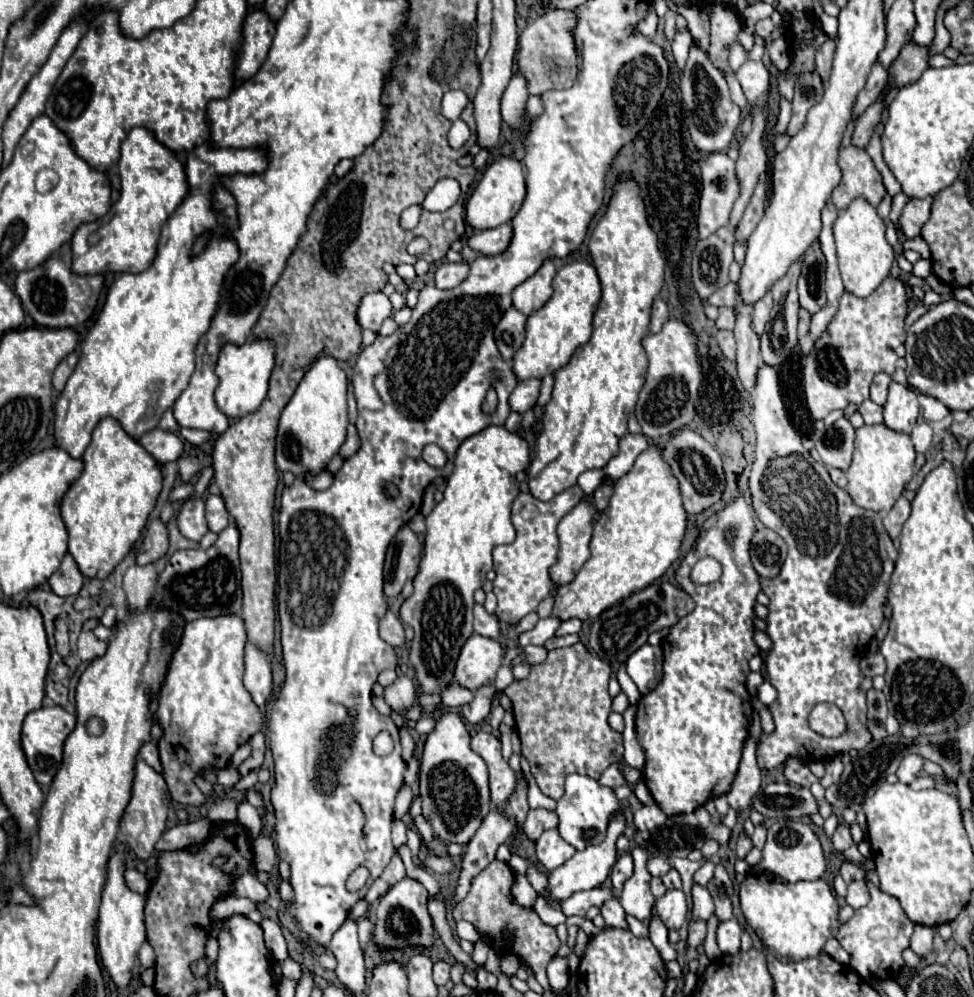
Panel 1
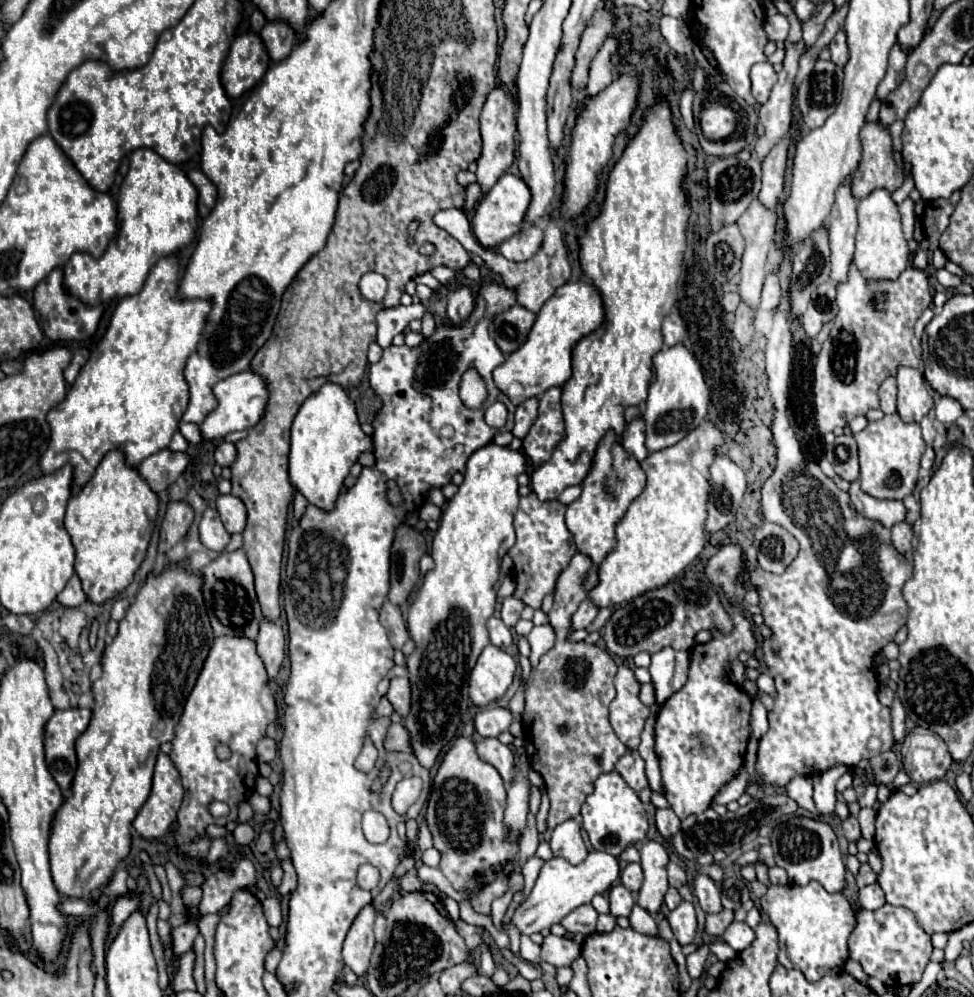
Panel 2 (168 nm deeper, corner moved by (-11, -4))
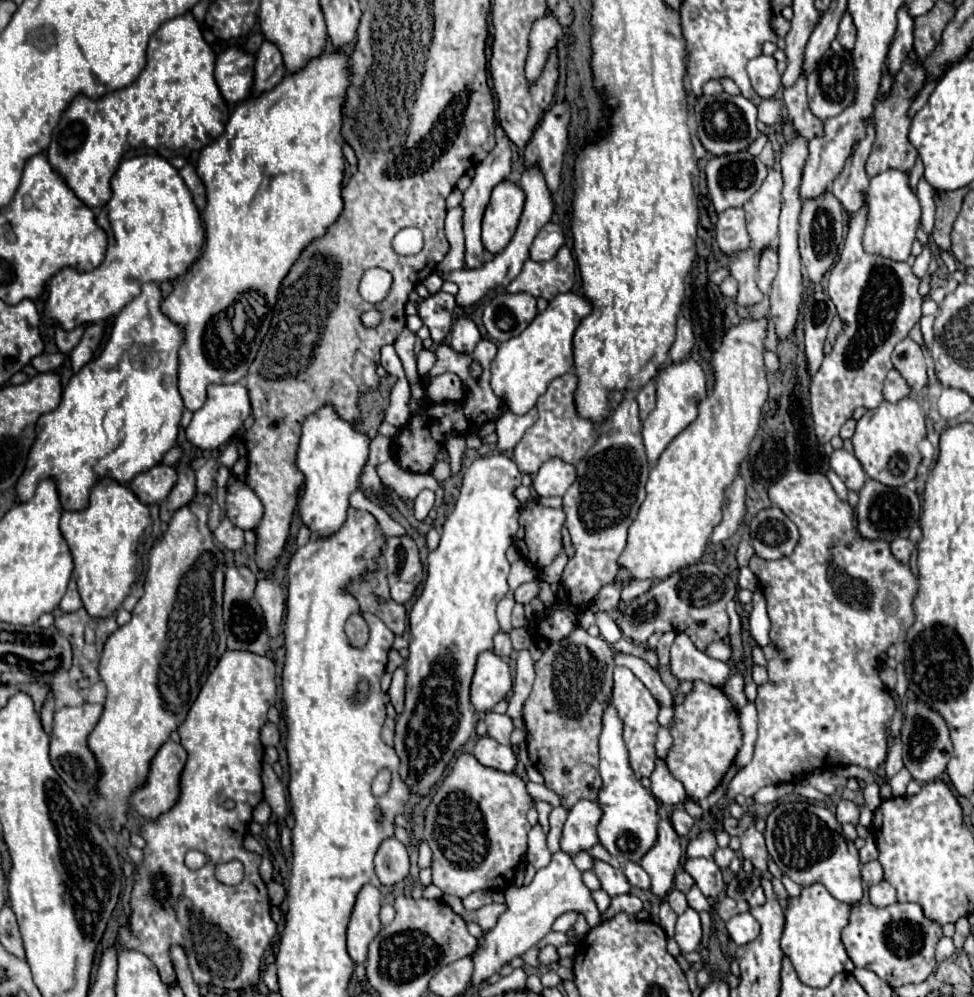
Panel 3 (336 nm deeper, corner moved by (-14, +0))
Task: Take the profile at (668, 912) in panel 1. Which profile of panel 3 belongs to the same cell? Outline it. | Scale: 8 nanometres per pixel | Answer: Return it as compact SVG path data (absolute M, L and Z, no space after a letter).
M687 908L677 918L675 940L679 944L681 954L695 952L699 948L699 944L701 944L701 922L699 922L699 914L693 908Z

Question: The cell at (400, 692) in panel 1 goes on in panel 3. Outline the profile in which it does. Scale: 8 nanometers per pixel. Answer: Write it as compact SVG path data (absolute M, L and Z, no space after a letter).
M397 668L393 672L393 682L389 688L389 696L391 696L391 704L397 710L397 714L403 712L403 700L405 700L405 670Z

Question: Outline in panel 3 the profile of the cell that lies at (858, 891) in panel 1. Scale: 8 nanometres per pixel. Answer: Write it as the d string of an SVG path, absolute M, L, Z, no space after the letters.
M883 880L883 882L869 888L869 900L873 906L891 906L897 902L895 888Z

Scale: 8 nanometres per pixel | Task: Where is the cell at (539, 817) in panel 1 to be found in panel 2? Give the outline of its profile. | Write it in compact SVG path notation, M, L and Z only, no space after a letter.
M578 552L558 576L554 606L548 614L550 624L556 630L556 644L540 658L526 688L526 710L522 716L526 752L530 766L544 778L550 798L546 830L538 836L540 842L548 842L552 830L560 822L576 818L584 798L594 790L596 778L604 772L614 772L616 762L628 754L628 746L618 740L608 720L608 706L616 696L612 684L616 664L612 656L594 644L570 644L566 640L570 632L570 616L580 606L580 600L586 600L588 596L584 580L590 570L590 556Z

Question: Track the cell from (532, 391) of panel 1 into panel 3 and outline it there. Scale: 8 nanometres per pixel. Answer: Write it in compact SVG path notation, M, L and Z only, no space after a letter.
M537 408L529 410L525 416L515 416L511 412L505 412L497 420L497 452L509 452L517 446L517 442L523 438L525 430L535 424L537 420Z

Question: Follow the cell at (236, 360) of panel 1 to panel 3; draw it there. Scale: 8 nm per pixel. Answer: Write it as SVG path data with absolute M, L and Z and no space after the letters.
M211 384L207 388L207 400L205 404L193 414L191 424L185 428L185 436L191 444L195 444L201 450L215 450L221 444L229 442L231 436L237 432L237 428L243 426L247 416L251 414L249 394L247 388L241 384Z

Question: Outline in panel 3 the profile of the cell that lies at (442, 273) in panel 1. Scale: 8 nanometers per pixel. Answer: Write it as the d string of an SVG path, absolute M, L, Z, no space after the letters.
M457 318L447 344L451 348L455 348L455 352L463 352L463 354L471 354L475 350L475 344L481 340L479 330L475 326L475 322L471 318Z

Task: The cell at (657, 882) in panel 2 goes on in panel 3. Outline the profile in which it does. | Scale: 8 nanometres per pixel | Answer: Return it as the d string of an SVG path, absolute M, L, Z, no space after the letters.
M661 818L659 820L659 838L657 838L655 846L641 860L643 870L651 878L651 892L655 896L663 898L671 890L675 872L681 864L681 854L683 854L683 850L681 850L679 834L671 826L669 818Z

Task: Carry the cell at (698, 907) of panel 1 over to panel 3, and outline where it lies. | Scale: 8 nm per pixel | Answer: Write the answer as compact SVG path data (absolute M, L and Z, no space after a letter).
M691 858L685 862L685 870L695 878L695 884L705 896L719 896L725 888L721 870L713 858Z

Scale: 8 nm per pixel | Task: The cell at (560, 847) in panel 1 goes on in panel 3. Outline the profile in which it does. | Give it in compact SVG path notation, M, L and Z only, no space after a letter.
M579 800L571 810L563 828L561 848L567 854L577 854L581 850L591 850L599 844L597 824L603 816L597 800Z

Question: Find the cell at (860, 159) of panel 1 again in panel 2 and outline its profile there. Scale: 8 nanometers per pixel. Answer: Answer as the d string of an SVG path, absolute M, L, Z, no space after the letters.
M866 122L860 132L862 162L852 174L852 194L856 200L868 196L876 188L894 192L902 186L904 174L892 160L892 138L888 128L878 122Z

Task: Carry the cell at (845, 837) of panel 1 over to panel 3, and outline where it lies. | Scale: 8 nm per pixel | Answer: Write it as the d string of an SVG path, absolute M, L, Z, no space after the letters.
M841 800L837 804L837 812L835 812L837 820L841 824L845 822L851 822L851 824L857 824L859 822L859 806L855 802L849 802L849 800Z

